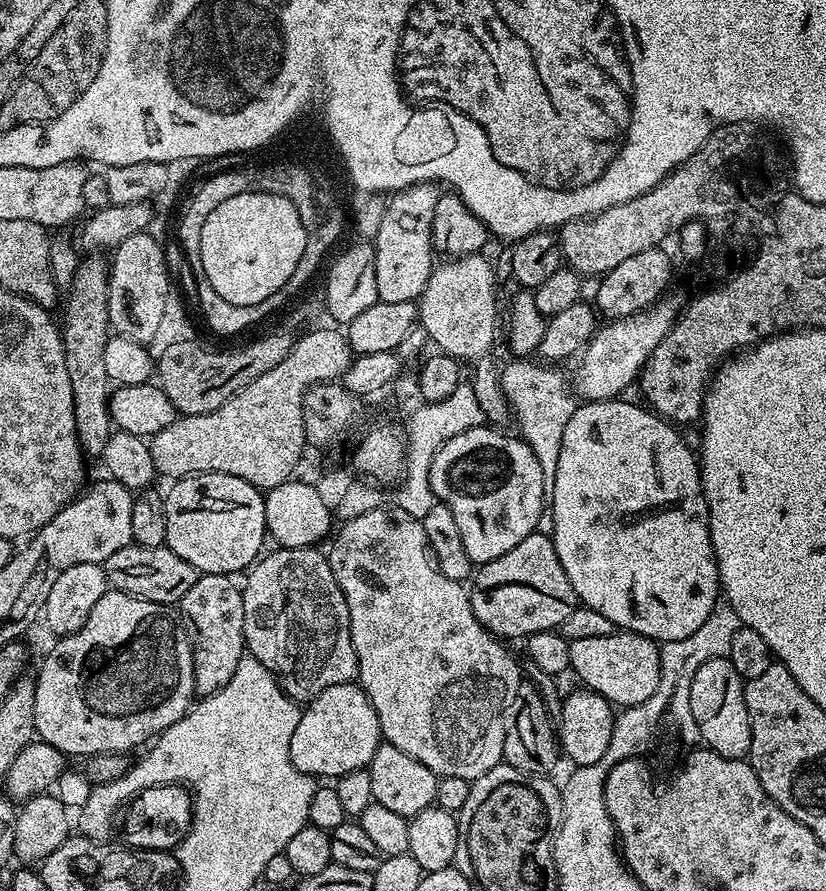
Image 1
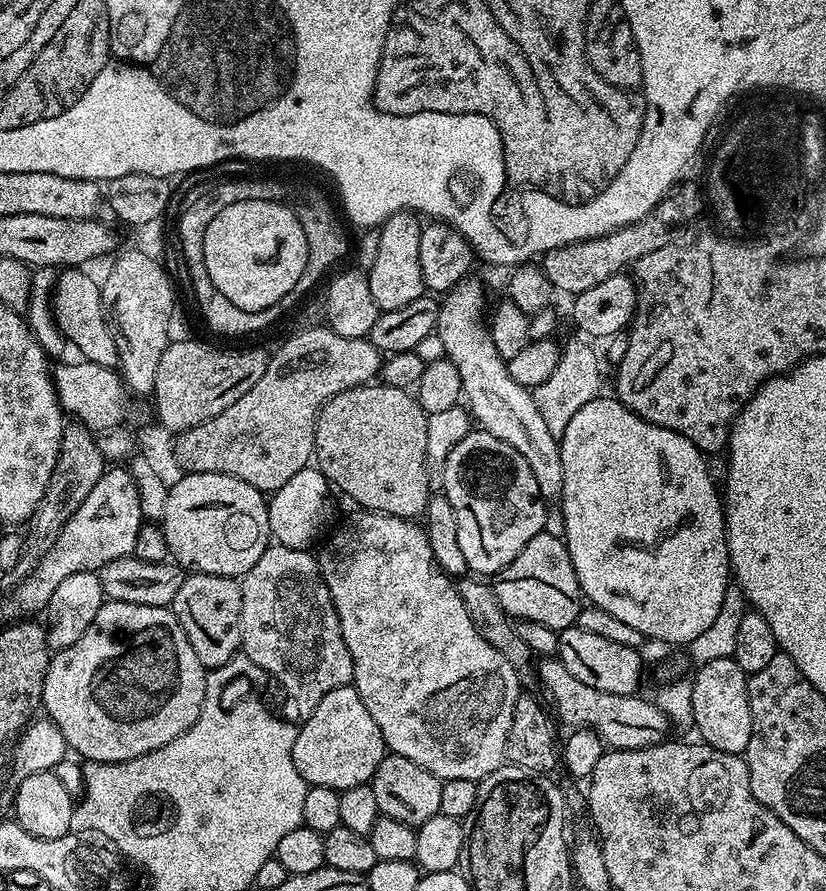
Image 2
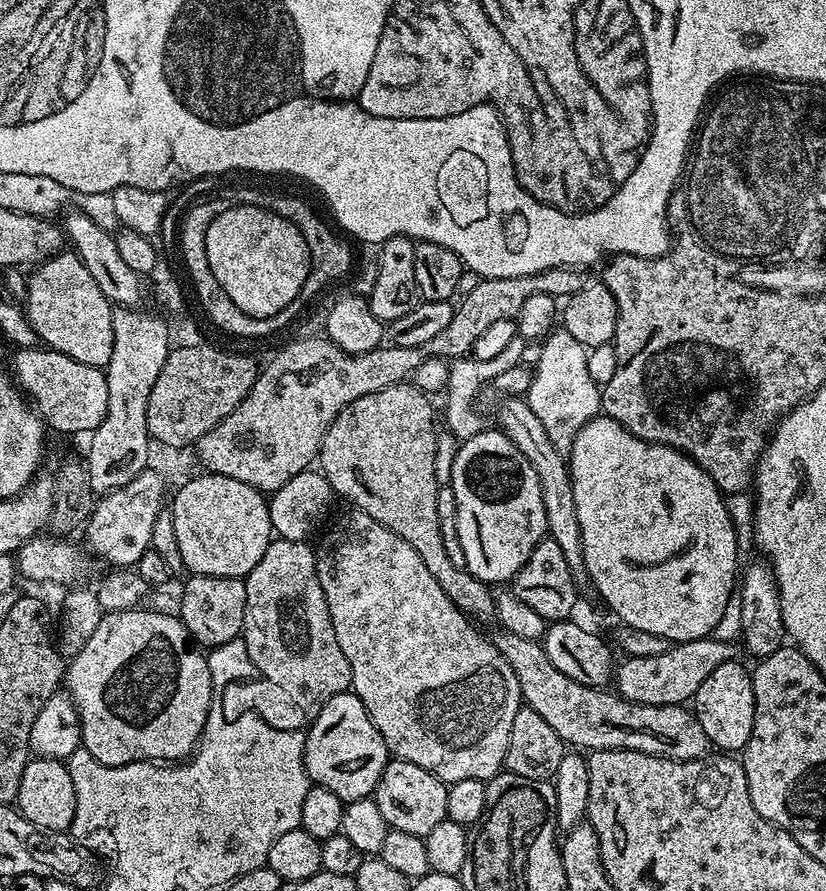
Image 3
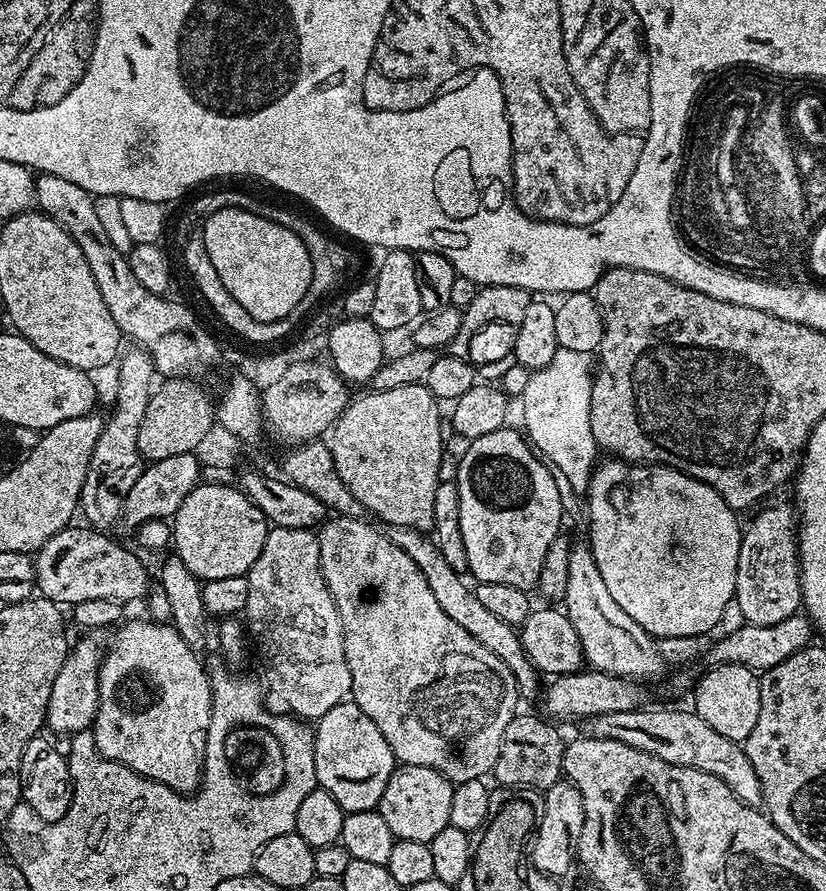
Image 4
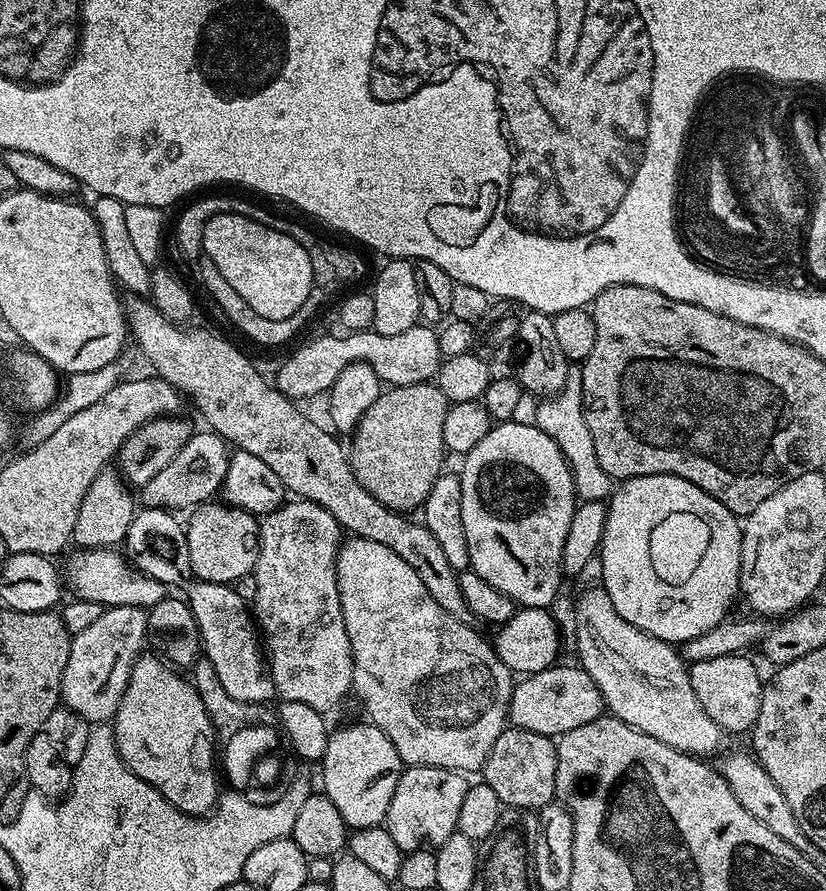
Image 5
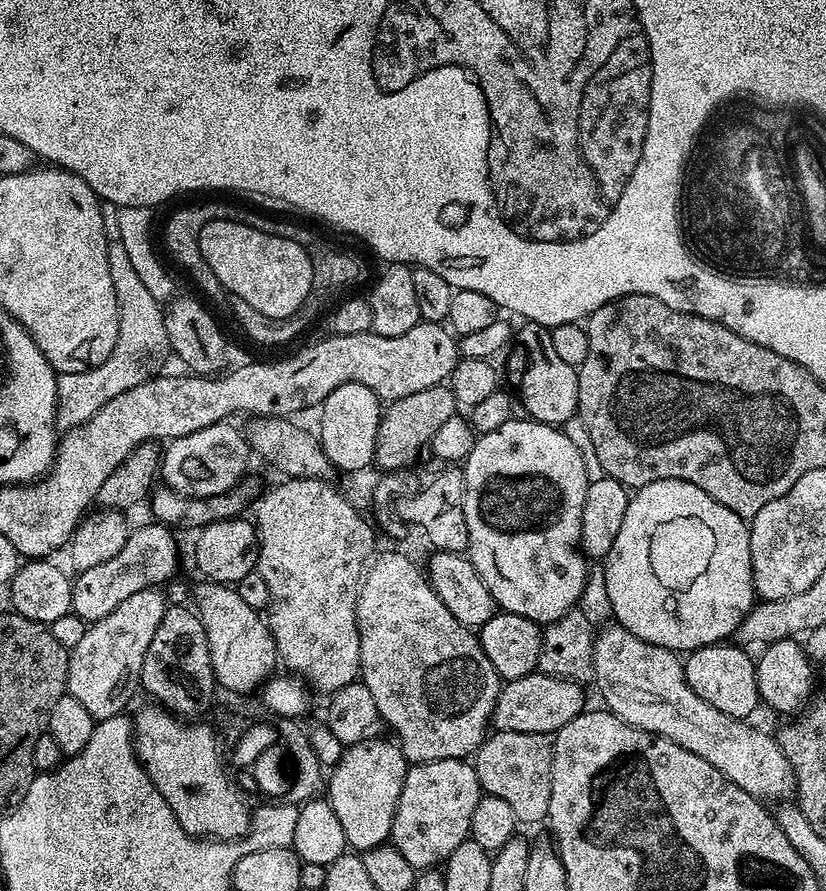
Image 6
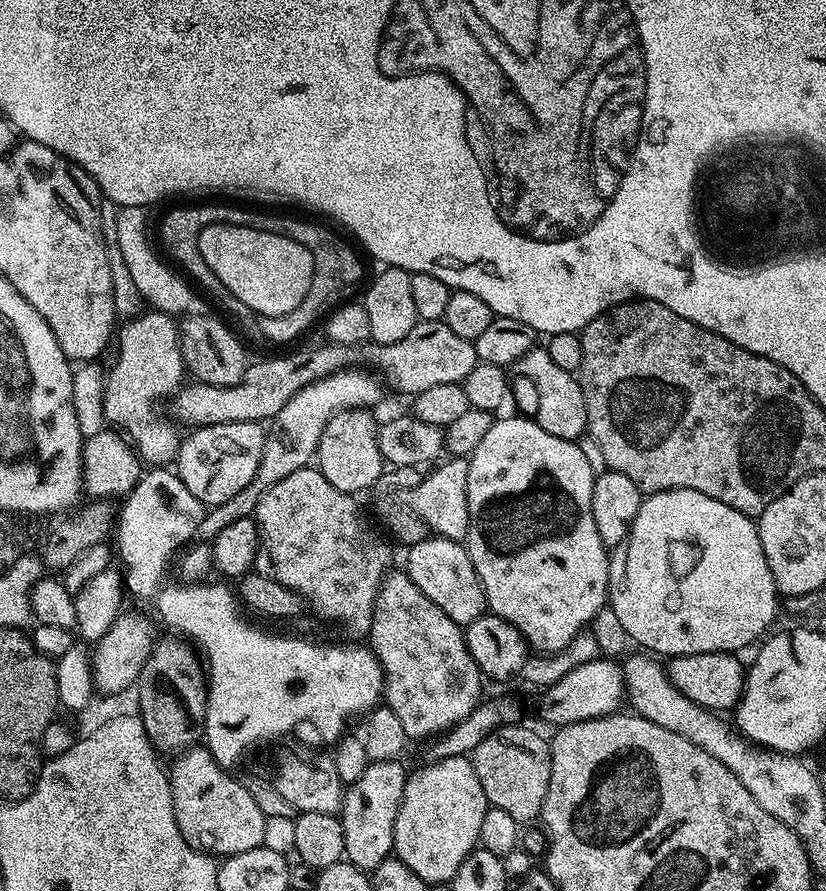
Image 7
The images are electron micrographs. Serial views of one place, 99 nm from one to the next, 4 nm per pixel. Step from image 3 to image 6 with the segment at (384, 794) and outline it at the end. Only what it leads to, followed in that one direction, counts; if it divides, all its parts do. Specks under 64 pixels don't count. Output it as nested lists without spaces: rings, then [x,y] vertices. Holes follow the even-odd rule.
[[[467,759],[412,764],[402,782],[402,794],[392,823],[391,844],[418,870],[443,865],[448,856],[458,850],[460,843],[469,839],[470,818],[474,818],[474,806],[478,806],[481,795],[478,774]]]

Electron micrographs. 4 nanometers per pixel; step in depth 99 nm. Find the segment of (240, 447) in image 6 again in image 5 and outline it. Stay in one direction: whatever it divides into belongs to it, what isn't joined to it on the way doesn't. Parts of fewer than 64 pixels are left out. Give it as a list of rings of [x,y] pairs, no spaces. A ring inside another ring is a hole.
[[[211,430],[197,431],[178,450],[178,455],[165,466],[160,473],[154,474],[150,482],[146,482],[142,489],[143,503],[149,508],[165,508],[179,510],[178,508],[195,509],[197,506],[211,501],[212,496],[221,491],[226,478],[226,466],[230,455],[230,448],[221,436]]]

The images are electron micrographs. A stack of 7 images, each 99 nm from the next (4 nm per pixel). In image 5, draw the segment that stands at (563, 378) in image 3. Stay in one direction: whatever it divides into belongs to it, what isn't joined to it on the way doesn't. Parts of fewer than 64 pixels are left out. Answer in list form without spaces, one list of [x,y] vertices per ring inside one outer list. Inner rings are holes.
[[[578,370],[571,371],[563,392],[559,396],[549,397],[539,403],[541,405],[536,412],[536,417],[534,417],[534,423],[536,427],[543,430],[544,433],[550,434],[558,442],[559,448],[571,466],[577,497],[581,501],[604,500],[611,493],[612,479],[605,474],[605,470],[598,464],[594,440],[590,435],[590,430],[586,427],[580,380],[580,372]]]

